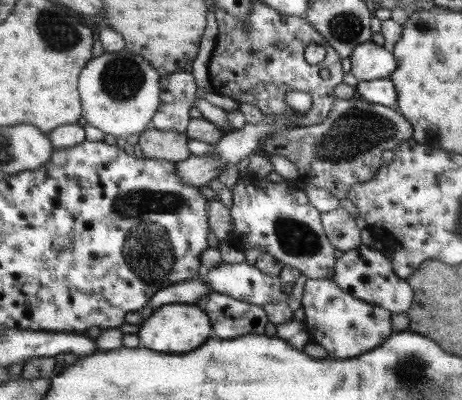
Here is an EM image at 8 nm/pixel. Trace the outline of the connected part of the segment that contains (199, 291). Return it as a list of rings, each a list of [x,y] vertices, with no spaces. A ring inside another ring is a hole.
[[[195,277],[194,279],[186,279],[182,283],[175,283],[171,287],[159,290],[149,300],[150,305],[156,310],[166,304],[190,304],[195,305],[195,302],[203,296],[207,296],[211,292],[209,285]]]

